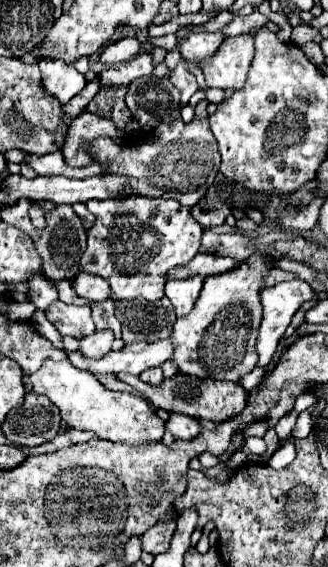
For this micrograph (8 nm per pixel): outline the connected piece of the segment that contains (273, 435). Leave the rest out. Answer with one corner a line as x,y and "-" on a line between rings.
269,428
263,436
263,439
267,445
267,450
261,458
263,462
267,462
277,449
279,437
274,428

